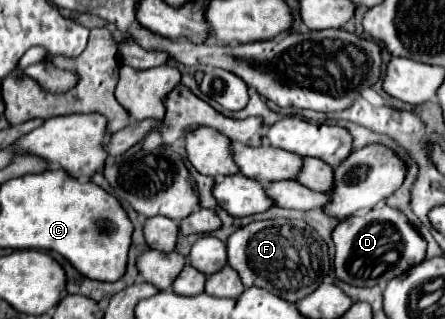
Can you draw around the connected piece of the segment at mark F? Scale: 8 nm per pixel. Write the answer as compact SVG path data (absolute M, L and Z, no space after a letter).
M262 220L238 228L228 238L228 264L240 274L246 288L264 288L288 302L298 302L312 294L330 272L328 244L304 220Z

